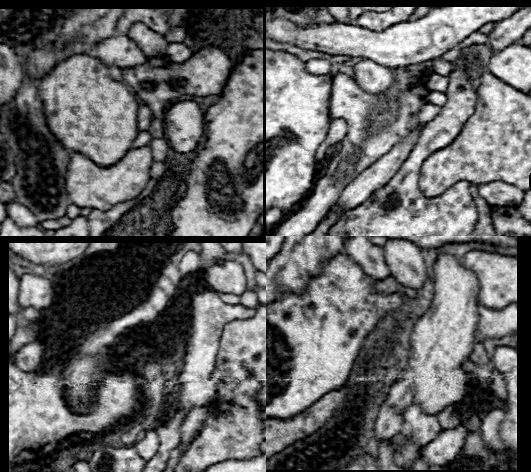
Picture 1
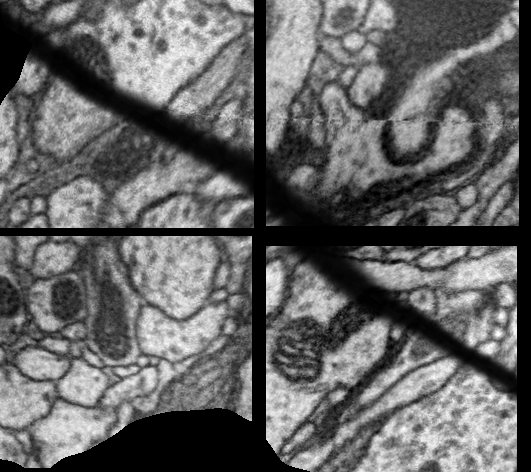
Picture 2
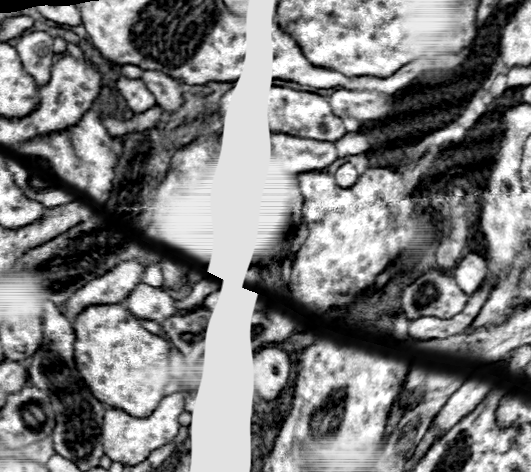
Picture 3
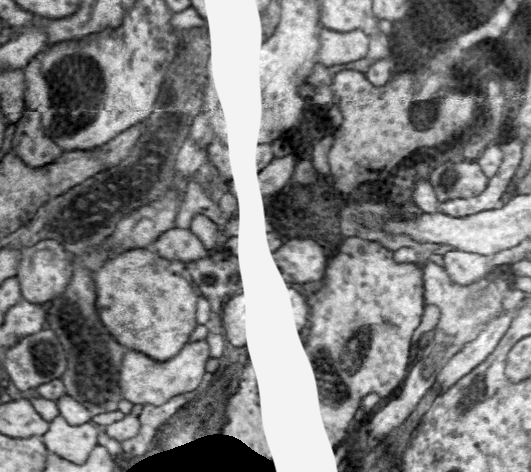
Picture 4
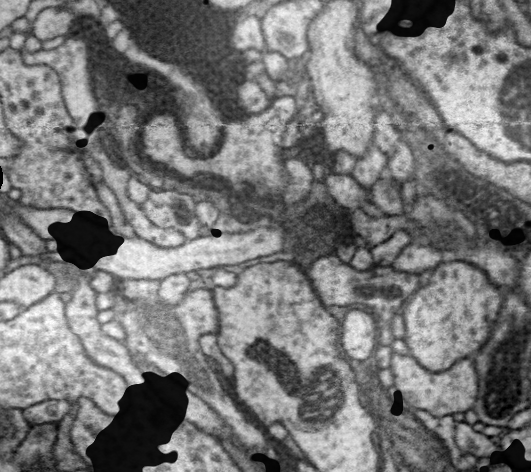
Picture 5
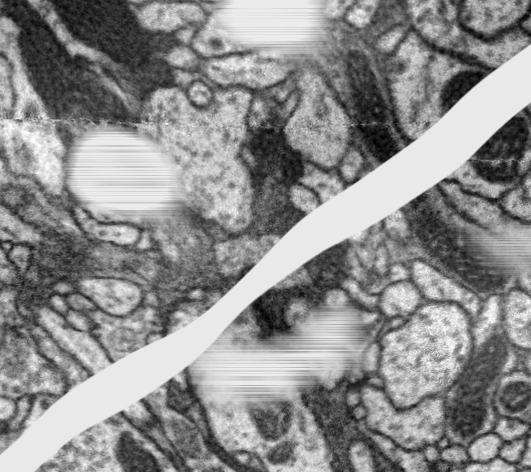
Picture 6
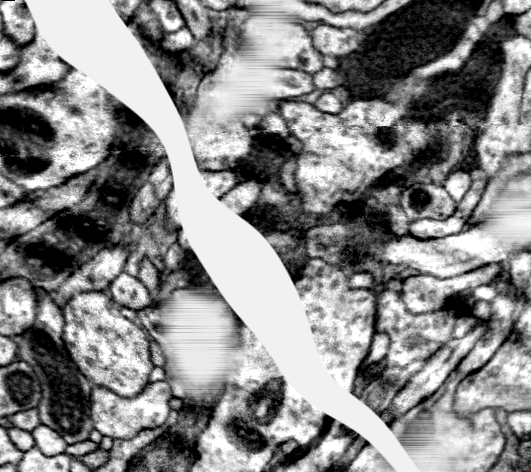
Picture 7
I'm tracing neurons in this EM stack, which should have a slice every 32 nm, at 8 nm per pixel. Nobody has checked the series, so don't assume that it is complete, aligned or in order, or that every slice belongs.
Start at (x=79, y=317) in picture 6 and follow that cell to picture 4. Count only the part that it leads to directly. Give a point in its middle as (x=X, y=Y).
(x=516, y=298)

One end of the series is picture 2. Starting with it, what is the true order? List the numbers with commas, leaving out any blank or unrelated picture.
2, 5, 1, 4, 7, 3, 6

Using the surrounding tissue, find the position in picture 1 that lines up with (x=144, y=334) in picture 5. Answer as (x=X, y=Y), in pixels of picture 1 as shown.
(x=401, y=118)

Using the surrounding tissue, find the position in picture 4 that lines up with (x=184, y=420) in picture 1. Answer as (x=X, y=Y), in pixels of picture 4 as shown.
(x=526, y=135)

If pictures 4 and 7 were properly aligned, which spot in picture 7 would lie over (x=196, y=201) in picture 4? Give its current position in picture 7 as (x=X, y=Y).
(x=147, y=247)

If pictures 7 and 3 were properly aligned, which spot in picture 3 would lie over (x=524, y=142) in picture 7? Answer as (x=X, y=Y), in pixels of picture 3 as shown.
(x=530, y=213)

